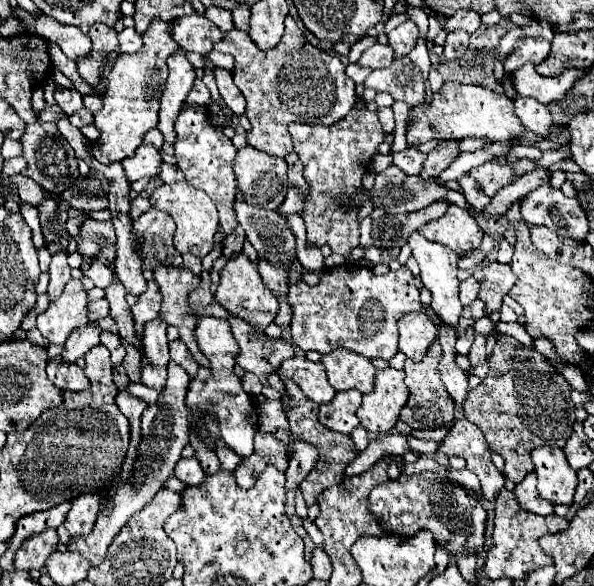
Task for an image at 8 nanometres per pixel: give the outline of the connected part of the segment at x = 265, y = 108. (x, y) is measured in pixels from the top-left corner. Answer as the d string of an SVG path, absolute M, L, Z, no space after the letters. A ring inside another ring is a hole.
M291 16L285 18L285 34L281 42L271 50L257 48L249 34L237 28L229 30L213 50L233 54L233 82L247 100L245 116L251 120L247 142L271 156L285 158L293 150L291 134L287 130L291 122L305 120L335 124L343 120L355 104L355 82L347 78L341 58L309 44Z

